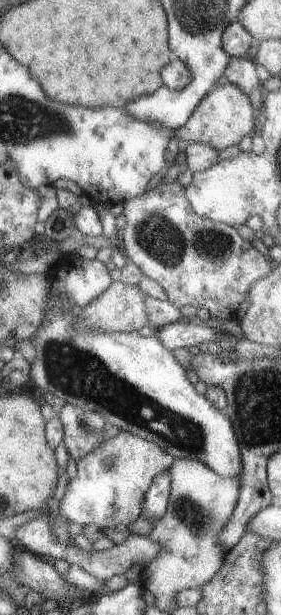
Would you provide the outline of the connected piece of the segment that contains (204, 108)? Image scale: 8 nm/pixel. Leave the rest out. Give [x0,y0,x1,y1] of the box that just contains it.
[173,82,259,151]

